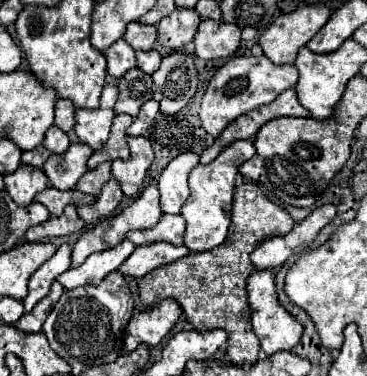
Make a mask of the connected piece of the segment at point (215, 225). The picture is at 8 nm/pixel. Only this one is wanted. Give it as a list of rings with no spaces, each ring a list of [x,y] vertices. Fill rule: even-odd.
[[[237,141],[223,149],[223,153],[211,161],[209,165],[197,165],[189,175],[189,201],[181,209],[181,217],[187,221],[185,231],[185,247],[195,253],[211,251],[221,245],[227,237],[227,229],[231,225],[231,207],[233,207],[233,189],[235,189],[235,175],[239,165],[245,163],[255,155],[253,141]]]

